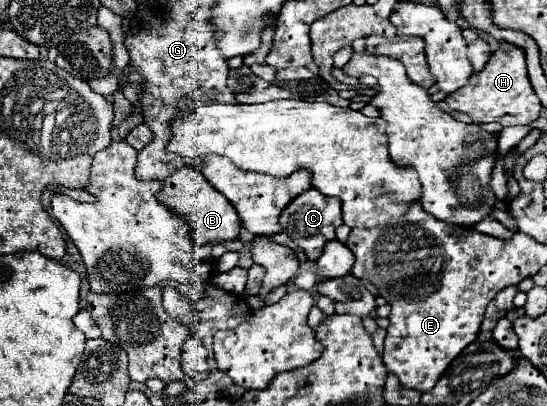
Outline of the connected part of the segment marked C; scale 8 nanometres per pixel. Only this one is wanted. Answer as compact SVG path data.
M316 188L296 196L280 214L282 232L292 238L308 256L308 260L318 260L322 248L328 240L336 240L336 228L342 224L342 206L338 198L330 198L320 194Z

